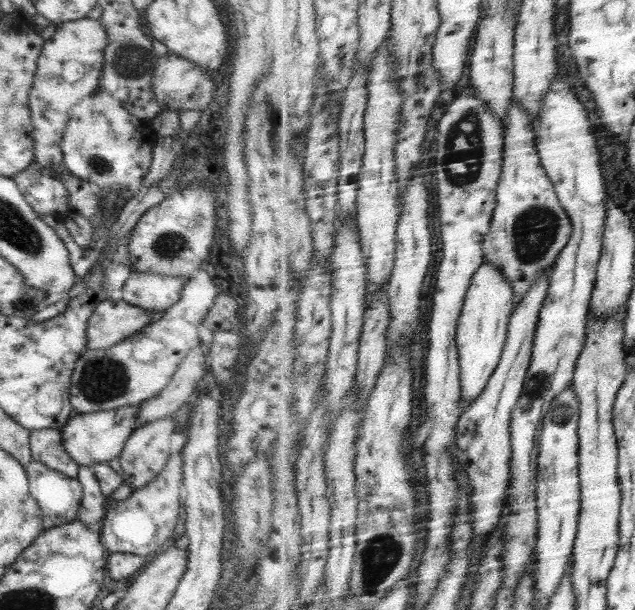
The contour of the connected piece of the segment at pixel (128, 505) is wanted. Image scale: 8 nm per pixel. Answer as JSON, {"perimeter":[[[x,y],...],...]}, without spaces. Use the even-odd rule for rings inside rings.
{"perimeter":[[[181,450],[168,458],[164,469],[146,486],[134,490],[130,497],[116,501],[106,500],[105,516],[101,522],[101,537],[104,547],[114,553],[133,553],[143,559],[150,559],[152,553],[159,553],[172,543],[172,533],[182,510],[184,488],[183,457]]]}

